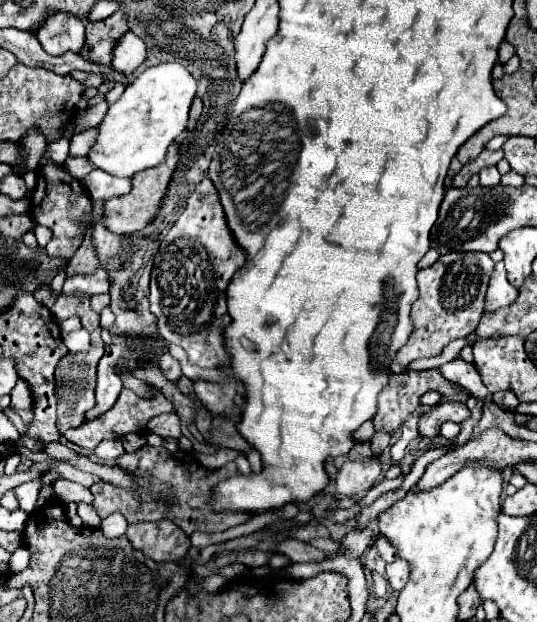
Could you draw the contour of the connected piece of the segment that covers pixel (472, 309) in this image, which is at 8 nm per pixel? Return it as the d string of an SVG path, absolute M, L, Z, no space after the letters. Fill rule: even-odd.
M453 252L441 256L433 266L419 270L417 286L419 298L411 310L413 334L407 344L397 352L391 372L403 372L405 366L417 358L439 356L443 346L455 338L467 336L481 320L483 300L489 276L493 274L493 260L483 252Z

